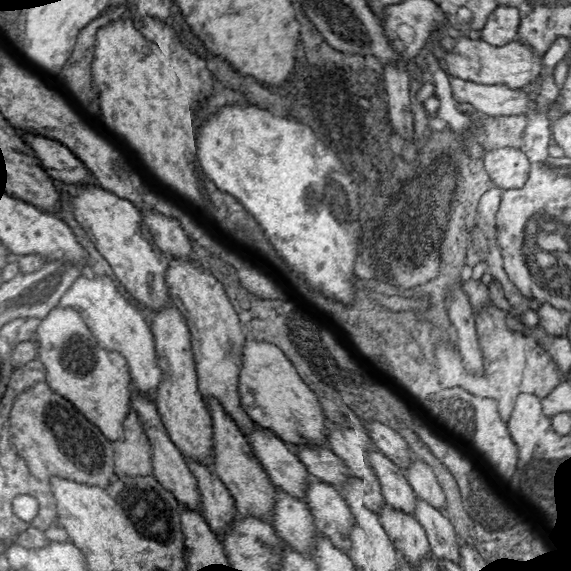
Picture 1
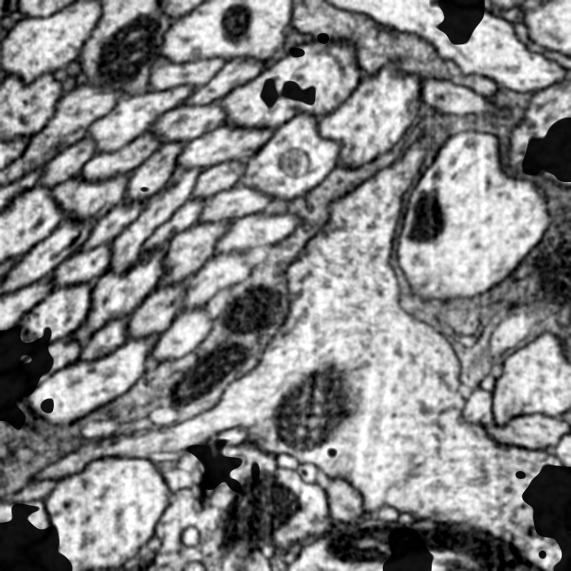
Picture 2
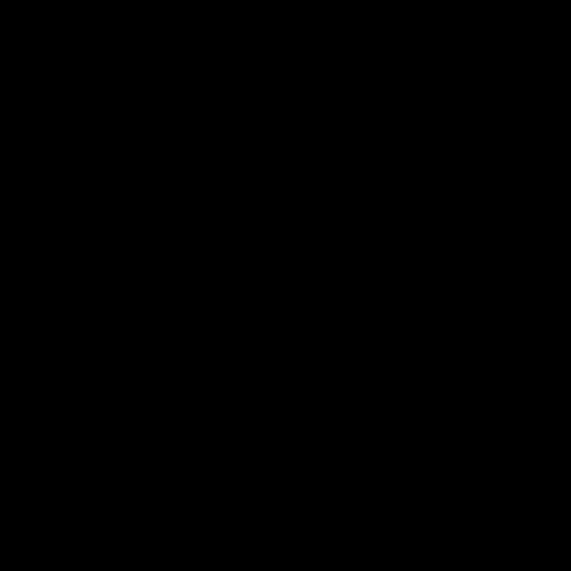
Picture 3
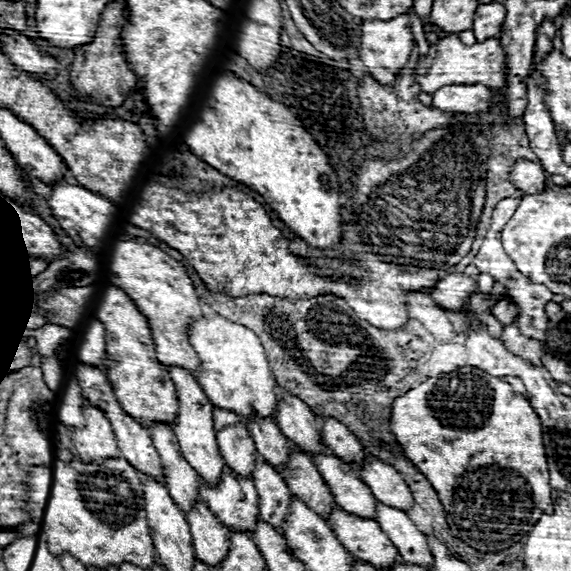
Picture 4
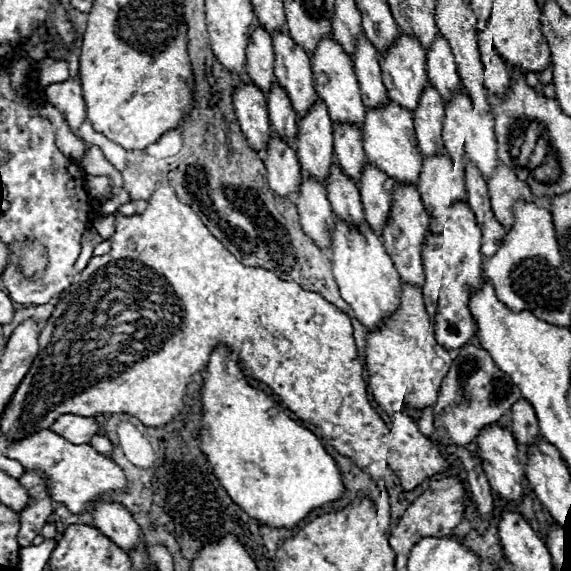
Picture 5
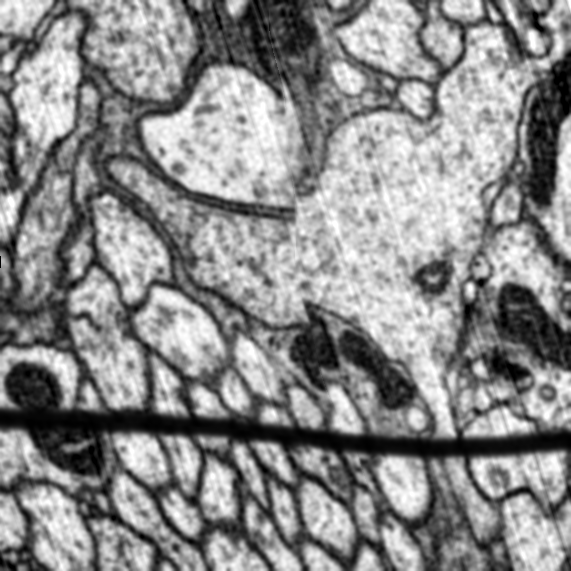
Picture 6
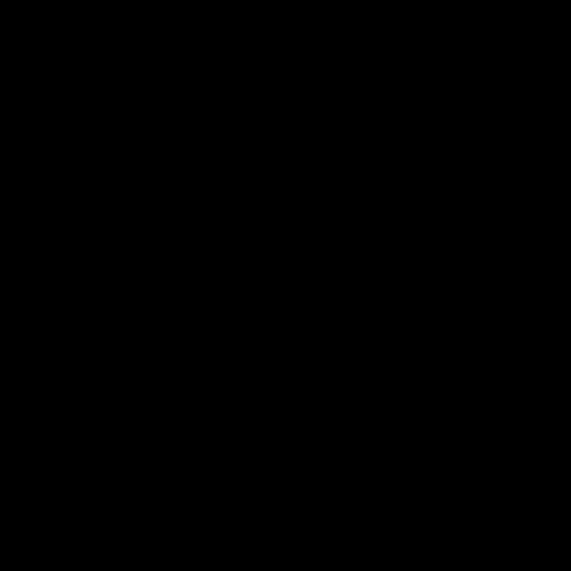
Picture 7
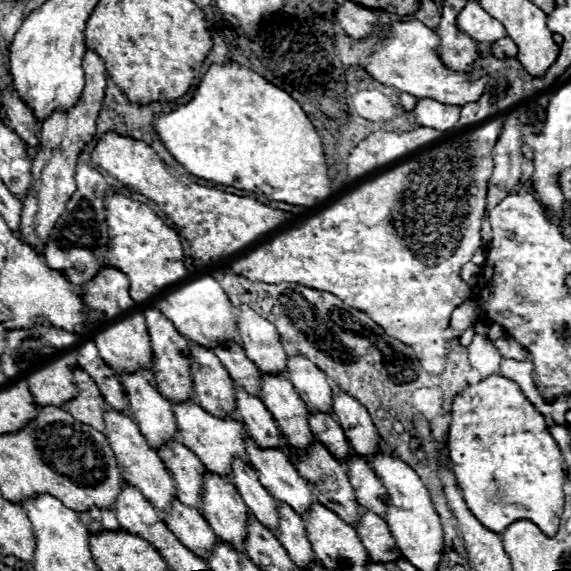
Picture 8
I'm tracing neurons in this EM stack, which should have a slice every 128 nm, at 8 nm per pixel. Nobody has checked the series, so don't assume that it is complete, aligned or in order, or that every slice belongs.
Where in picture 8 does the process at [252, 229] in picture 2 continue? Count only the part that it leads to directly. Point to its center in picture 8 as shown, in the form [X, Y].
[261, 341]

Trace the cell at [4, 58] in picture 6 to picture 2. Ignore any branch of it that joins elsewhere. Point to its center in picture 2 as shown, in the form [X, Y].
[514, 16]

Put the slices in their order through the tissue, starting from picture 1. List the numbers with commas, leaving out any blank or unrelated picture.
1, 4, 5, 8, 6, 2

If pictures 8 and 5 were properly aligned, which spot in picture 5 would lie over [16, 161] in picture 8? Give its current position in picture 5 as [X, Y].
[506, 484]

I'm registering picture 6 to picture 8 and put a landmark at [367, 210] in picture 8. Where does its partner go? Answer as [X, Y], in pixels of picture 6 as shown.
[373, 236]

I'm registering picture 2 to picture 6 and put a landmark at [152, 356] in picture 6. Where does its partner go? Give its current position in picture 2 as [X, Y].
[257, 142]

